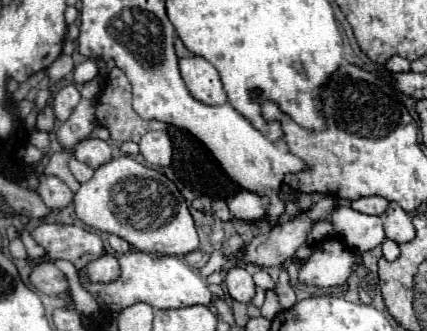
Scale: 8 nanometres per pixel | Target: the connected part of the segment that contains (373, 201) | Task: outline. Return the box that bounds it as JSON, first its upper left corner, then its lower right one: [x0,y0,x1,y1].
[350,196,388,214]

